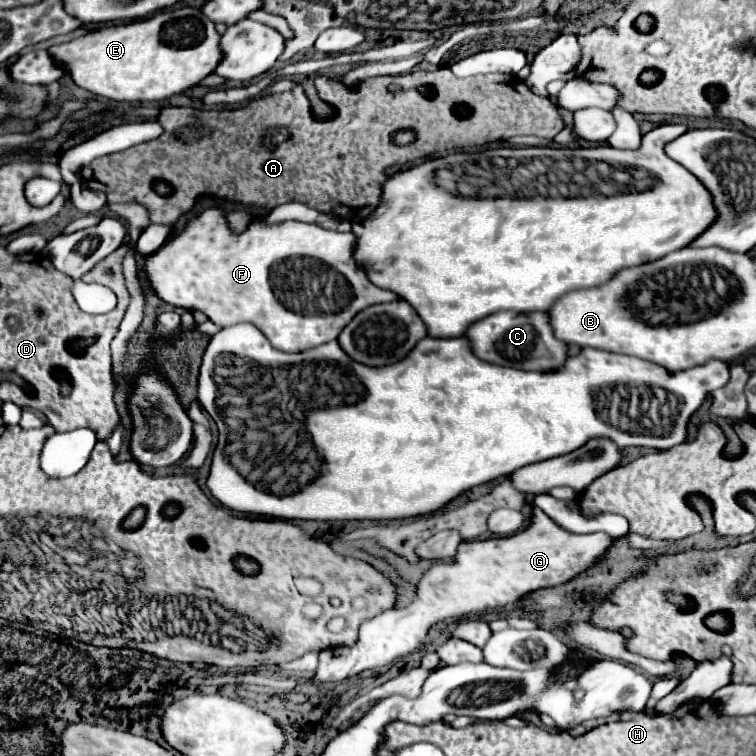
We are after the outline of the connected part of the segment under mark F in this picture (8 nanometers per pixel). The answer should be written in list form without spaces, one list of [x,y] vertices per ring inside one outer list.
[[[207,208],[199,218],[193,218],[171,242],[149,254],[145,258],[143,270],[163,302],[175,308],[201,310],[221,328],[239,322],[251,322],[263,330],[273,348],[283,352],[303,352],[335,340],[357,312],[373,304],[399,300],[395,292],[383,290],[367,278],[365,268],[353,258],[355,248],[357,236],[353,232],[333,232],[305,222],[267,226],[263,220],[255,220],[243,234],[233,236],[227,228],[223,212],[219,208]]]

